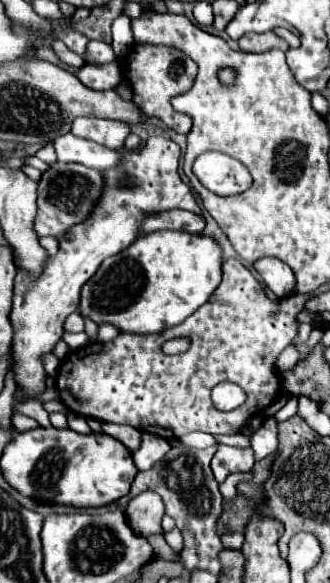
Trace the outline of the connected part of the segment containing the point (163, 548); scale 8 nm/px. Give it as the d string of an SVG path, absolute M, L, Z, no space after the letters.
M152 535L147 537L152 545L154 556L167 561L175 561L178 556L173 552L172 548L167 544L164 535Z

